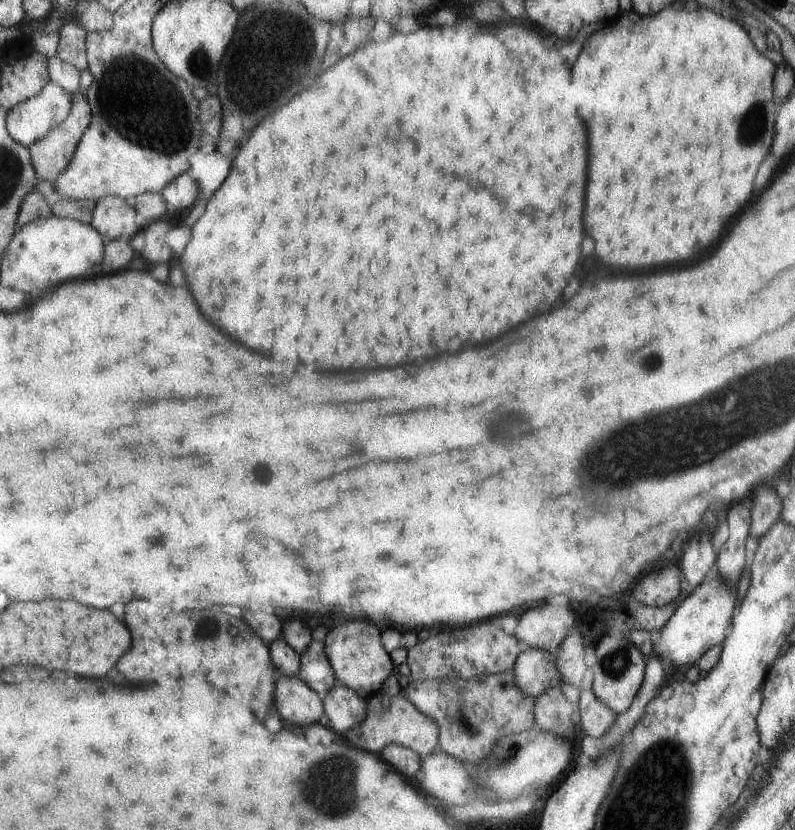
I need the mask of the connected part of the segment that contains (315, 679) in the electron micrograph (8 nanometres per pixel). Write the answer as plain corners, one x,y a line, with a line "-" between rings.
313,642
311,648
301,654
303,666
301,666
301,680
307,682
313,690
317,690
323,698
339,684
339,678
331,666
331,660
327,656
325,642

